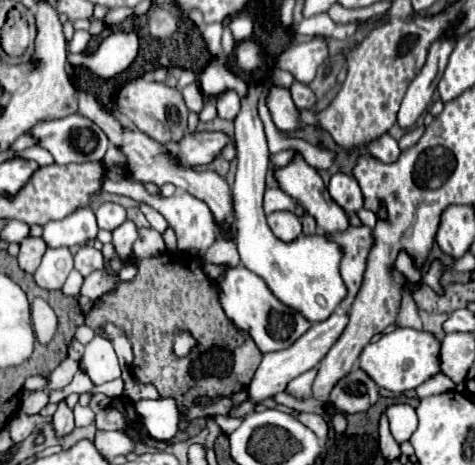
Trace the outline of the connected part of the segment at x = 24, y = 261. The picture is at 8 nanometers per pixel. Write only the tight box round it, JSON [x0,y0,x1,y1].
[18,238,46,274]

